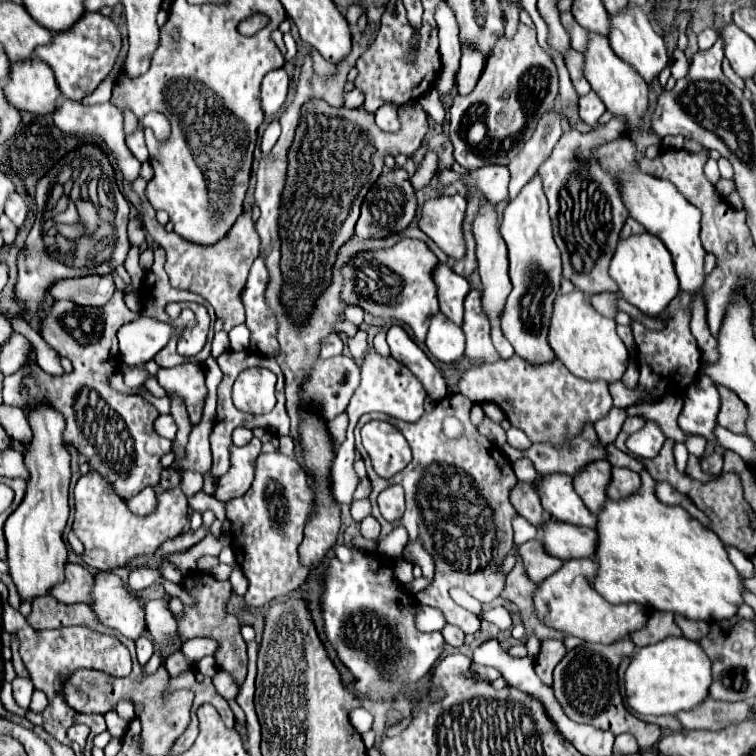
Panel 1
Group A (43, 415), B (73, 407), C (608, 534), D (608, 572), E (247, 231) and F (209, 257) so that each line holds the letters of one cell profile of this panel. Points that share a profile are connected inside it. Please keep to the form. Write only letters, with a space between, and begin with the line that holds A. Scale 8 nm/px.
A
B
C D
E F

